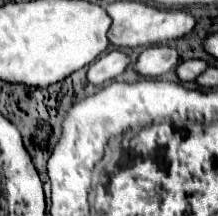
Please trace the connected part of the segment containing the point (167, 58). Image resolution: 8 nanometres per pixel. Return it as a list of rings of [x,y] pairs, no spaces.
[[[151,46],[139,54],[133,70],[141,78],[159,78],[159,76],[167,74],[175,64],[177,64],[177,50],[175,48]]]

